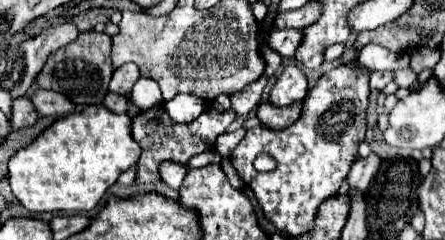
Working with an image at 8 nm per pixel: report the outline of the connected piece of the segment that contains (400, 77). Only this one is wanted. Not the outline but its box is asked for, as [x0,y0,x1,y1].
[395,70,417,88]

